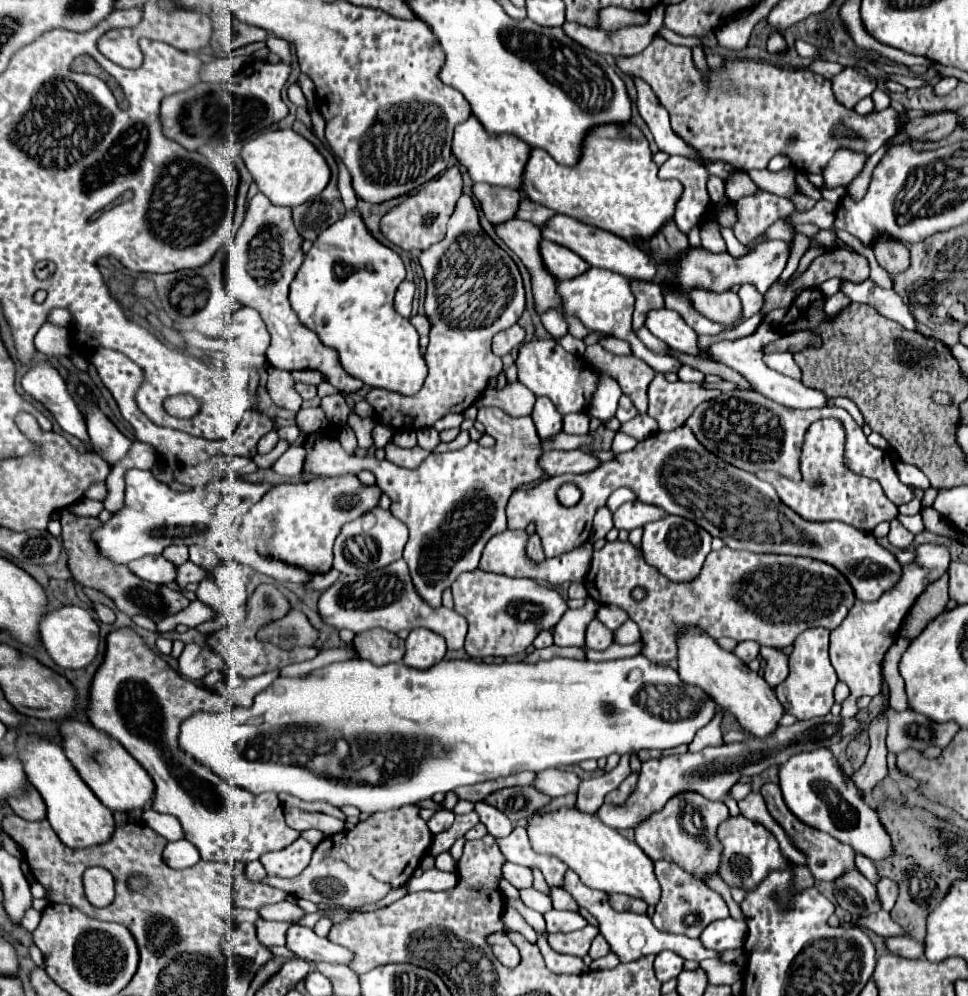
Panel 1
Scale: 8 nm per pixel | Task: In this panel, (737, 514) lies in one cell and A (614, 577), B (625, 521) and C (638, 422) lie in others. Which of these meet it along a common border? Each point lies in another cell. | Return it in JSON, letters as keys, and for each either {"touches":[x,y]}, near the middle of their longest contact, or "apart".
{"A":{"touches":[768,553]},"B":{"touches":[653,504]},"C":{"touches":[649,436]}}

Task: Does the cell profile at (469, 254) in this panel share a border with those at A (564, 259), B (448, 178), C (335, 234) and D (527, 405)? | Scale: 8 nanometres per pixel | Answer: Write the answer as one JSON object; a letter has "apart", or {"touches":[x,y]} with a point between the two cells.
{"A":"apart","B":{"touches":[446,226]},"C":{"touches":[414,392]},"D":{"touches":[479,396]}}

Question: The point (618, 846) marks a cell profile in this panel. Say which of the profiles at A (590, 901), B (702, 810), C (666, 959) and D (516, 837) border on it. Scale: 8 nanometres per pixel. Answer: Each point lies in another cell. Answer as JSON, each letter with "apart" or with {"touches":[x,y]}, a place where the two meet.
{"A":{"touches":[585,885]},"B":{"touches":[643,851]},"C":"apart","D":{"touches":[530,844]}}

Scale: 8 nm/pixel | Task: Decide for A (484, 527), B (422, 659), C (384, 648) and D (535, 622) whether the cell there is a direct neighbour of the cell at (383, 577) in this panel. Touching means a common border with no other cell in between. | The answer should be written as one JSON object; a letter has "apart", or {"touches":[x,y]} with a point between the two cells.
{"A":{"touches":[415,589]},"B":{"touches":[434,633]},"C":{"touches":[377,628]},"D":{"touches":[466,623]}}

